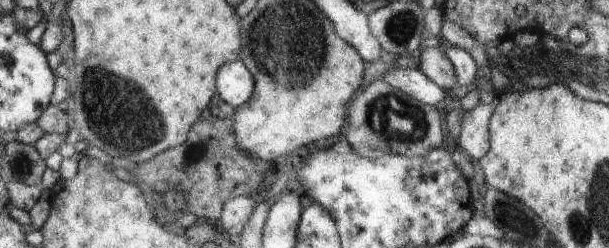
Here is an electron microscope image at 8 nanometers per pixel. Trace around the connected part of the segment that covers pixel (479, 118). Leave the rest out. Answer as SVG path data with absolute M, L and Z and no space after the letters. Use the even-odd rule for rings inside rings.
M479 100L472 109L463 110L462 129L457 144L475 163L490 149L488 124L494 107L494 104L484 104Z

